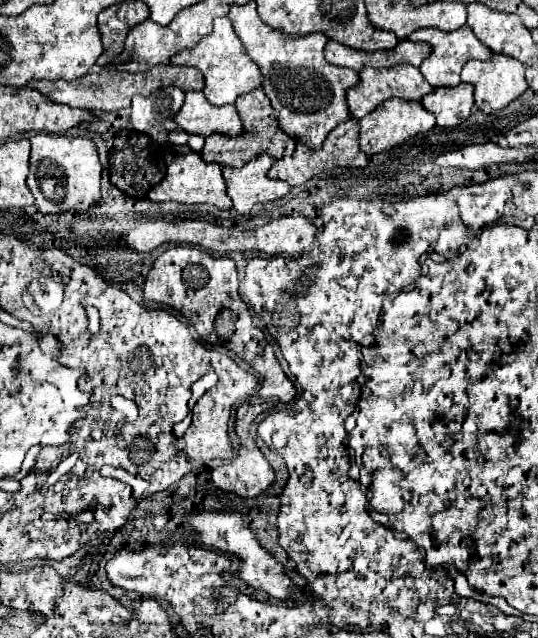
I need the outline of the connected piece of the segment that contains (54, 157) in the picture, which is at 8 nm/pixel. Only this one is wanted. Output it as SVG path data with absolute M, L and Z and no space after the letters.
M39 133L31 137L31 171L27 187L35 197L35 205L43 215L87 211L101 199L101 163L91 139Z

